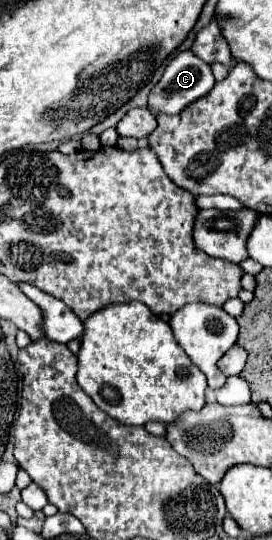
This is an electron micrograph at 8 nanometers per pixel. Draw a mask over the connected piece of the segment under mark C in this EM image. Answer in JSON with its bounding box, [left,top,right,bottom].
[148,49,214,115]

